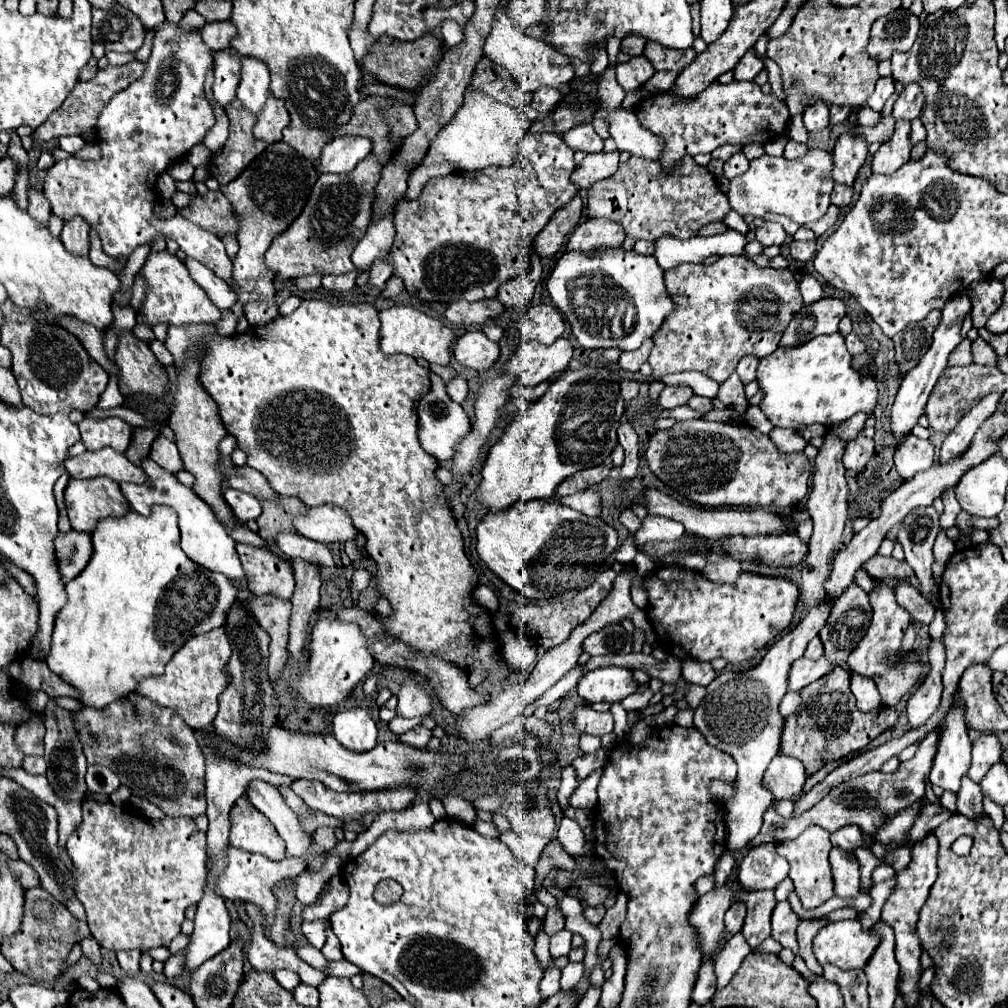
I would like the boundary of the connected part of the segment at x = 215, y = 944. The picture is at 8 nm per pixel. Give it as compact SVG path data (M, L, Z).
M215 880L207 884L203 900L199 900L193 924L195 928L189 936L189 944L183 950L185 954L183 970L187 974L193 974L205 960L219 954L231 942L229 938L231 918L225 908L225 900L221 896L215 896Z

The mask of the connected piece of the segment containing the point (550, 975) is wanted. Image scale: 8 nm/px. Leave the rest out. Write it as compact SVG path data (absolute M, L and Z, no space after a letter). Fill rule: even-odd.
M549 966L549 970L545 972L545 976L541 980L541 986L539 986L539 992L543 992L543 998L549 998L551 994L559 992L559 978L561 978L561 970Z

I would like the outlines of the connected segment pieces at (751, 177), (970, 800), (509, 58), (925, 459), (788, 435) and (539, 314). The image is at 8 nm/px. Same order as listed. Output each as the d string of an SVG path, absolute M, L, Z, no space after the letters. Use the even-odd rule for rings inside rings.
M809 148L809 152L795 160L775 158L763 154L757 160L751 160L749 170L741 176L735 176L729 186L729 204L741 216L755 216L763 218L767 212L783 214L797 224L805 226L821 216L825 216L829 208L829 196L833 190L833 156L821 148Z
M967 776L961 780L961 790L957 794L957 808L959 808L959 814L973 818L973 820L979 820L985 816L983 792Z
M503 2L503 8L495 14L495 22L493 22L493 30L485 40L485 56L499 62L503 68L507 68L517 86L521 86L527 92L535 92L541 86L561 86L567 84L569 80L573 80L573 64L567 56L557 54L549 44L529 38L521 32L519 24L515 24L515 20L511 20L505 12L507 2Z
M909 434L895 450L895 468L901 478L909 480L917 472L931 468L935 462L935 448L929 440Z
M773 428L771 430L771 440L777 444L777 448L781 448L781 452L799 452L805 448L805 440L791 428Z
M537 304L525 310L519 330L523 340L537 340L543 344L553 344L565 332L565 322L561 312L549 304Z

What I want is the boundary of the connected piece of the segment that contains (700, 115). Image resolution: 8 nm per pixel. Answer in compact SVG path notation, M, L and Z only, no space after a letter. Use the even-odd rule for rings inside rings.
M731 82L731 84L711 84L695 100L671 100L669 94L659 92L653 98L641 100L645 104L635 108L637 120L643 128L665 140L663 156L659 156L663 172L671 172L673 164L683 156L711 154L717 146L737 144L745 146L751 142L767 142L775 136L783 136L789 122L789 110L783 106L775 94L765 96L755 82Z

